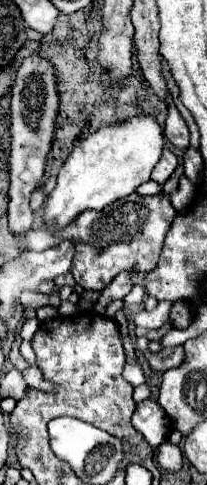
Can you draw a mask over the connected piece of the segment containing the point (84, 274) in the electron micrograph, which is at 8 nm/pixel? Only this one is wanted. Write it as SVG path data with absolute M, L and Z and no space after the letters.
M166 193L144 197L128 195L124 205L108 205L102 211L82 211L68 227L62 229L30 230L24 239L16 239L17 249L22 251L44 251L62 243L62 239L72 239L76 243L76 259L72 263L72 277L78 285L88 291L102 291L118 273L136 271L148 273L156 267L166 231L172 225L176 209Z

